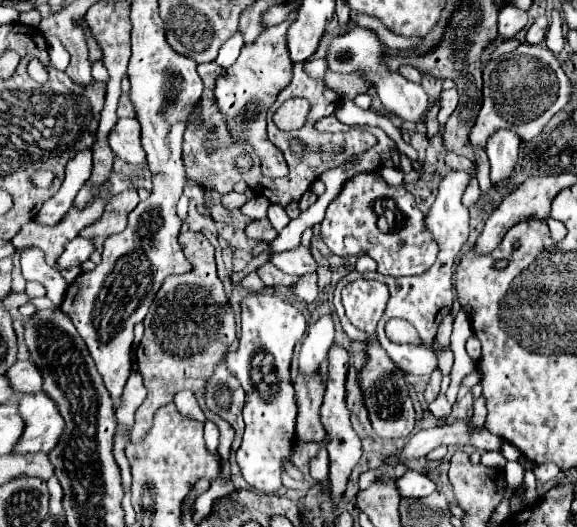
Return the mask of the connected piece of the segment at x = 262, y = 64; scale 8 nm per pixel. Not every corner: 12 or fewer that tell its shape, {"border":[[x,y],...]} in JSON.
{"border":[[264,30],[216,78],[216,106],[264,176],[286,174],[266,112],[290,84],[284,30]]}

